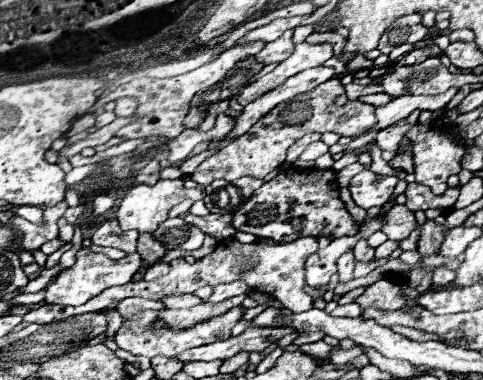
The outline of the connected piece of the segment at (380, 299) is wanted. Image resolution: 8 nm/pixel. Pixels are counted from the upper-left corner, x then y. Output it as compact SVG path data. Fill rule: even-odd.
M380 279L378 285L370 285L362 295L360 299L356 301L360 307L368 307L372 303L384 307L386 311L392 311L392 309L400 309L404 305L408 305L408 299L402 291L400 285L392 283L390 279Z

